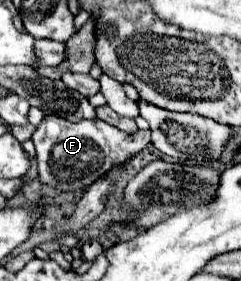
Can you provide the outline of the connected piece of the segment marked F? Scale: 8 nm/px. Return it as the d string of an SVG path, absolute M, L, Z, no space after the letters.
M49 114L37 126L31 140L37 148L35 158L39 168L39 182L53 186L61 192L79 192L91 186L107 170L111 170L111 166L123 164L125 160L141 152L151 142L151 132L137 130L133 134L127 134L99 118L69 122L69 120L63 120L61 116Z

